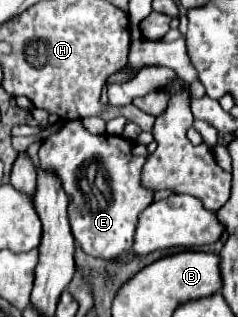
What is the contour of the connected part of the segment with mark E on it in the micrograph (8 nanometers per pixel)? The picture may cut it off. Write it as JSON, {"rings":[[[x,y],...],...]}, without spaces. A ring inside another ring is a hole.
{"rings":[[[67,120],[63,124],[63,128],[57,134],[49,136],[39,148],[39,168],[55,174],[61,180],[61,186],[63,186],[65,194],[69,196],[71,234],[73,234],[75,242],[83,248],[83,252],[89,256],[111,260],[111,258],[125,254],[133,246],[137,216],[153,200],[153,192],[145,190],[141,186],[141,168],[145,164],[145,158],[133,156],[131,146],[133,146],[131,142],[127,142],[119,136],[109,136],[109,134],[95,136],[95,134],[91,134],[83,126],[81,120]]]}

